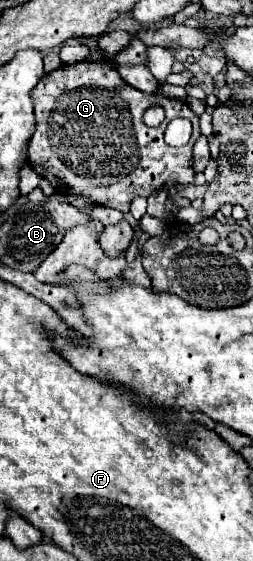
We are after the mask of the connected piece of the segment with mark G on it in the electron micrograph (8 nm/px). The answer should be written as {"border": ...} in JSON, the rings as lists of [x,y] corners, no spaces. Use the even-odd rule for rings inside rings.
{"border":[[[80,61],[74,65],[62,65],[60,69],[46,73],[32,89],[32,101],[36,113],[36,131],[28,147],[30,165],[40,177],[48,179],[52,187],[64,195],[82,195],[96,205],[128,213],[134,197],[150,197],[154,191],[162,189],[162,185],[166,185],[168,181],[188,185],[194,179],[192,147],[200,137],[200,125],[198,115],[192,113],[190,105],[186,105],[182,99],[170,99],[158,91],[142,93],[124,83],[114,67],[106,63]],[[156,103],[164,107],[166,119],[162,121],[162,125],[150,129],[142,123],[142,113]],[[176,117],[192,121],[194,131],[188,141],[188,147],[170,147],[164,143],[164,129]]]}

